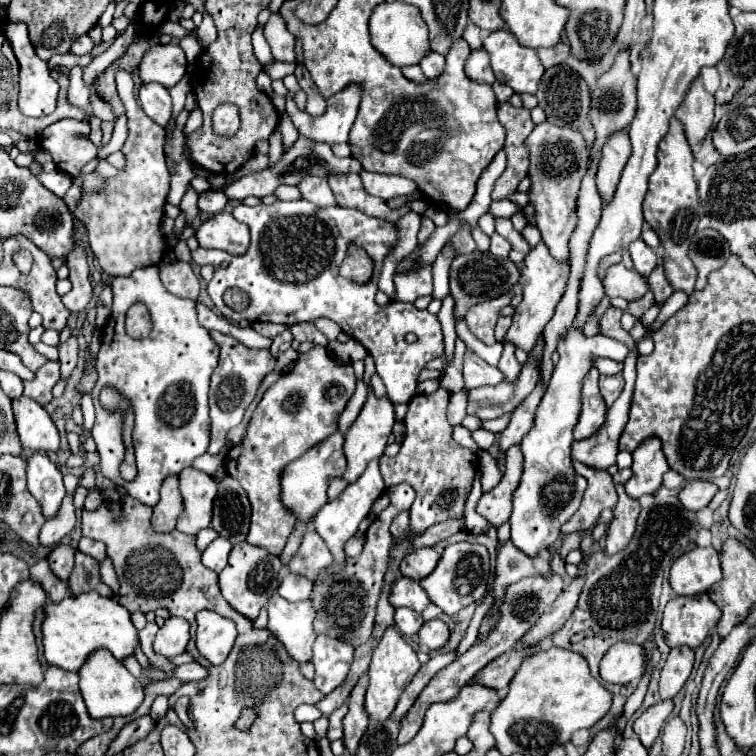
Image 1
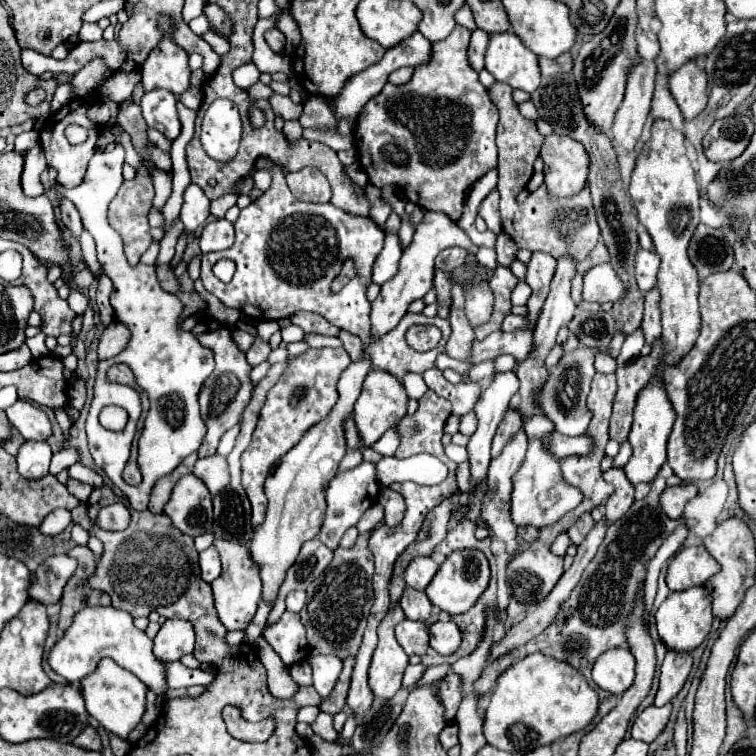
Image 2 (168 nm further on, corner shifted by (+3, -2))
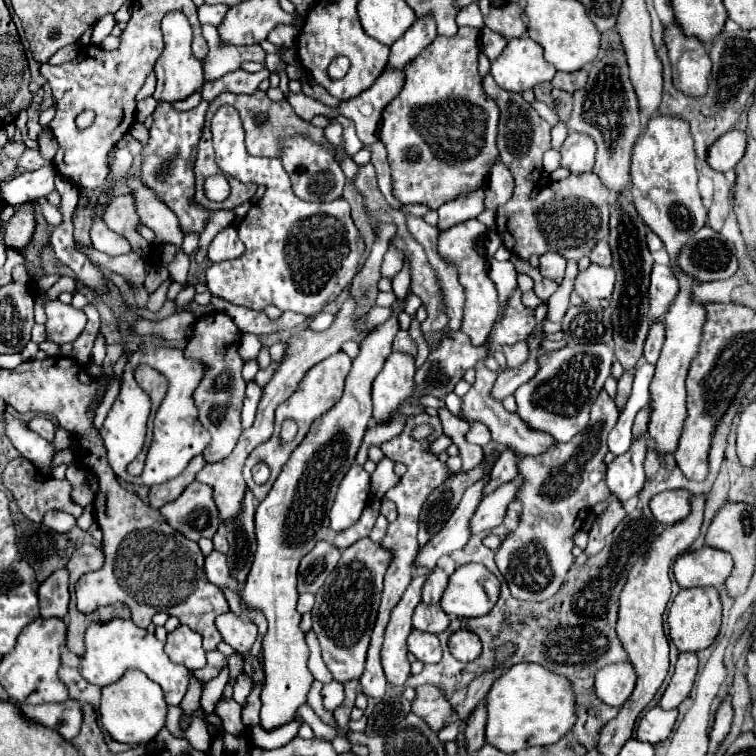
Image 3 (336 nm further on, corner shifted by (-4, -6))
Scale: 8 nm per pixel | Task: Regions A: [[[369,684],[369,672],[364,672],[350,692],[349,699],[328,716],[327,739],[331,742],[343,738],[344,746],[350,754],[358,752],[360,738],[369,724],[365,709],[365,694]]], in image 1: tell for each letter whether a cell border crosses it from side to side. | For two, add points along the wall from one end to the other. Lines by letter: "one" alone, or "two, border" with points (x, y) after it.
A: two, border (347, 702), (348, 710), (342, 719), (343, 737)

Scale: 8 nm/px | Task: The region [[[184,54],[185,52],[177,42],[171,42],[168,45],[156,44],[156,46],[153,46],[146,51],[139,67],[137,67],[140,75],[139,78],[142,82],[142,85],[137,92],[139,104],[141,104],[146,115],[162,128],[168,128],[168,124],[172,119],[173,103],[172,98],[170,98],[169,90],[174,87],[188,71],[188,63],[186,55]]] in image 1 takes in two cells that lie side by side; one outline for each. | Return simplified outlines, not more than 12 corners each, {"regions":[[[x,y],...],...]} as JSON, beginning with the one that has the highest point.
{"regions":[[[177,42],[148,49],[137,67],[142,84],[170,90],[188,71]],[[142,84],[137,93],[146,115],[168,128],[173,109],[169,89]]]}

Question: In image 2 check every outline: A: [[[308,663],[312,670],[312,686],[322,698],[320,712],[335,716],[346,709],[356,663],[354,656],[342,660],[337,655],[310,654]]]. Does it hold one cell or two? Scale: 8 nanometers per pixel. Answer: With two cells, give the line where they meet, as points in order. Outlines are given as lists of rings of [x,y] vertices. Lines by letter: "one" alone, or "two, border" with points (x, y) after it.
A: two, border (343, 660), (335, 685), (331, 692), (322, 698)

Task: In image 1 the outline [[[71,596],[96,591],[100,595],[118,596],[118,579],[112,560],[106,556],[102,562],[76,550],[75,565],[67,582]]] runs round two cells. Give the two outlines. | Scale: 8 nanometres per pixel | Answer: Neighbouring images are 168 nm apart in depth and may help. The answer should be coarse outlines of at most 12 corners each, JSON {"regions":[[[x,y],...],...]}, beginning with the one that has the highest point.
{"regions":[[[79,550],[67,582],[71,596],[96,591],[113,596],[101,581],[99,561]],[[110,557],[99,562],[101,581],[118,596],[118,579]]]}

